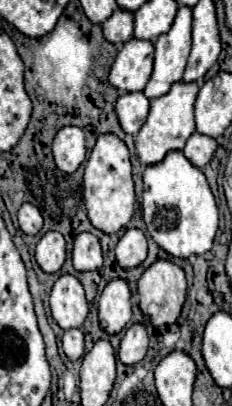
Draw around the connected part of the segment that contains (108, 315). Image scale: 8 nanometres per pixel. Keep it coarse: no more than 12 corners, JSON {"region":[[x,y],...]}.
{"region":[[112,279],[98,301],[100,327],[114,335],[132,317],[126,279]]}

